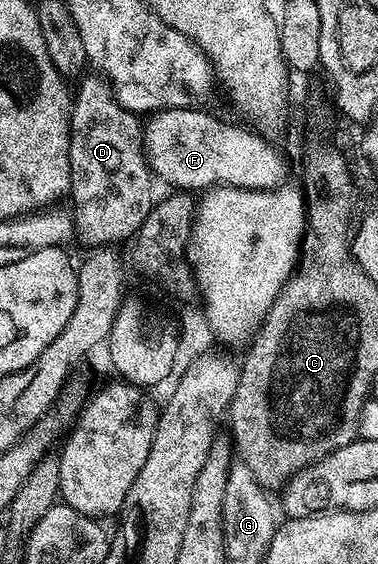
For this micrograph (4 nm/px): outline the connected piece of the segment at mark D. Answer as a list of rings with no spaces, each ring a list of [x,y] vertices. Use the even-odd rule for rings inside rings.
[[[92,75],[93,77],[82,76],[78,83],[77,89],[75,85],[75,96],[71,101],[69,110],[69,162],[71,163],[71,179],[69,180],[68,196],[73,197],[73,205],[71,204],[71,212],[75,218],[75,233],[81,241],[88,247],[109,247],[113,241],[121,241],[124,237],[132,238],[140,229],[141,224],[147,219],[147,215],[151,212],[155,204],[155,196],[153,197],[153,181],[154,174],[151,172],[145,150],[143,148],[143,121],[138,114],[132,113],[129,109],[123,108],[121,104],[114,98],[112,88],[107,84],[104,77],[100,75]]]

